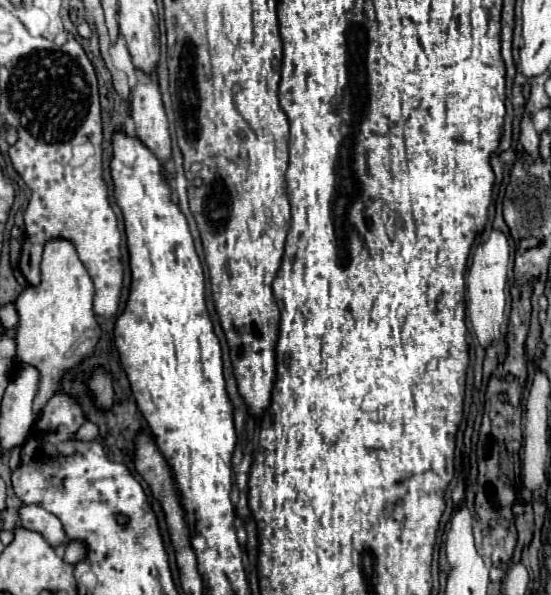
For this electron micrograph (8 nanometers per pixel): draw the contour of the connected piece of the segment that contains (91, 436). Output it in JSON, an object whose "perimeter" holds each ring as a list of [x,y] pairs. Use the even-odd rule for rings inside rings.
{"perimeter":[[[86,422],[86,424],[78,430],[76,438],[80,438],[80,440],[96,440],[96,438],[98,438],[98,426],[92,424],[92,422]]]}

